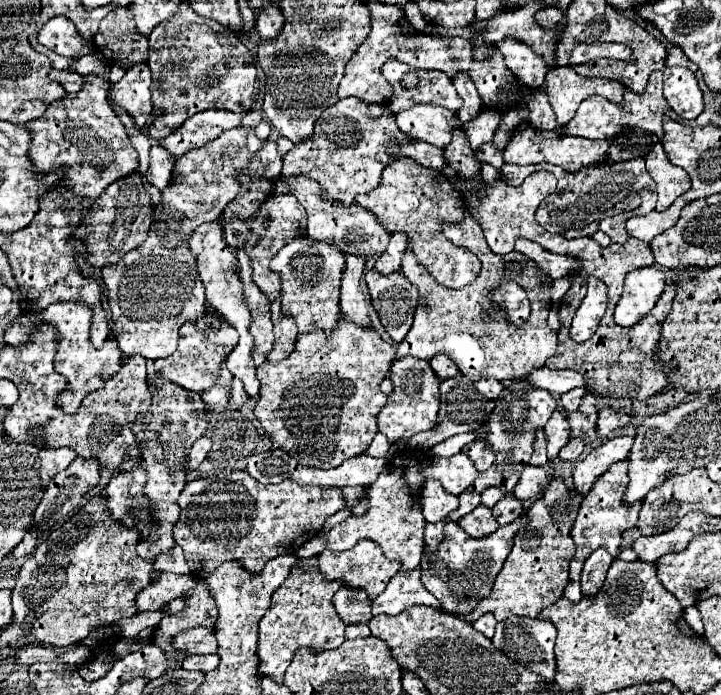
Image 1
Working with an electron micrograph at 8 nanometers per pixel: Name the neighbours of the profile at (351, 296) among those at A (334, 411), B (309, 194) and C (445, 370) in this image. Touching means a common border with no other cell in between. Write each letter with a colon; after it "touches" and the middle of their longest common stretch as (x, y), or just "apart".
A: touches (353, 322)
B: touches (356, 256)
C: apart

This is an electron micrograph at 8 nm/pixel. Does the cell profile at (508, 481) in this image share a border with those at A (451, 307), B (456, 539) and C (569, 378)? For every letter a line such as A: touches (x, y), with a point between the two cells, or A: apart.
A: touches (513, 379)
B: apart
C: touches (537, 388)

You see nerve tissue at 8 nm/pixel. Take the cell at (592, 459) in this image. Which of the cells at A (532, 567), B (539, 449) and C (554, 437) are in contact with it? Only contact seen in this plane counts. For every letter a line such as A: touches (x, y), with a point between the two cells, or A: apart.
A: touches (578, 493)
B: apart
C: apart

